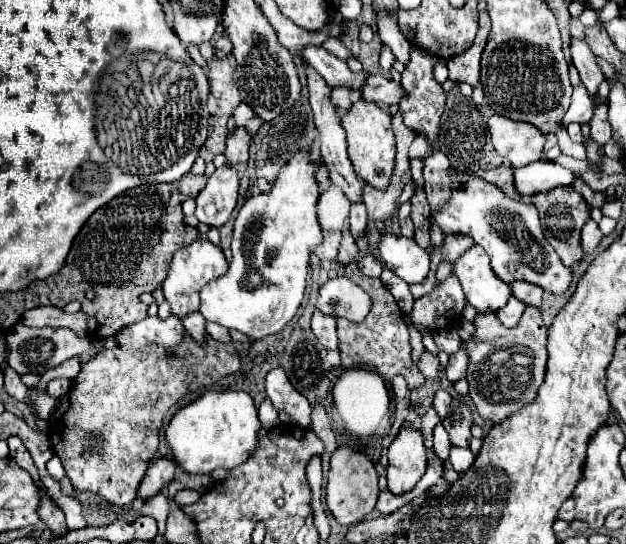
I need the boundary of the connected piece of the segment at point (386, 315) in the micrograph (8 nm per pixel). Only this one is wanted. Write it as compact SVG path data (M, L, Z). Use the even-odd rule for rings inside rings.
M348 263L344 269L344 275L350 275L350 279L360 285L372 299L372 309L366 315L364 321L354 323L338 317L338 337L340 337L340 355L342 355L342 367L350 369L356 365L374 365L378 373L384 379L392 379L394 375L404 375L406 383L410 389L416 389L424 383L424 375L418 371L416 363L412 361L412 345L410 345L410 335L406 329L406 323L402 319L402 313L392 297L392 293L382 285L382 281L376 277L366 277L358 271L356 263Z

